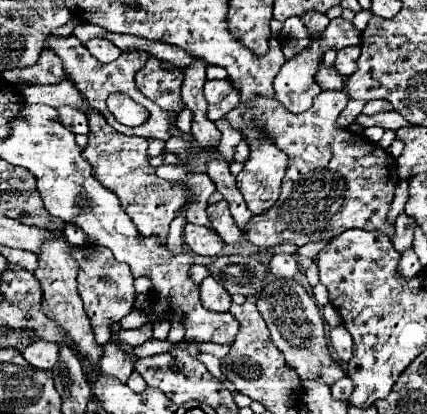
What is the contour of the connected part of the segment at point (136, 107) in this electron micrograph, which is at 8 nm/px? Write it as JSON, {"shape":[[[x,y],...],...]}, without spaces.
{"shape":[[[113,93],[107,99],[107,107],[119,123],[129,125],[129,127],[137,127],[149,117],[147,109],[143,105],[135,103],[133,99],[129,99],[125,93]]]}

